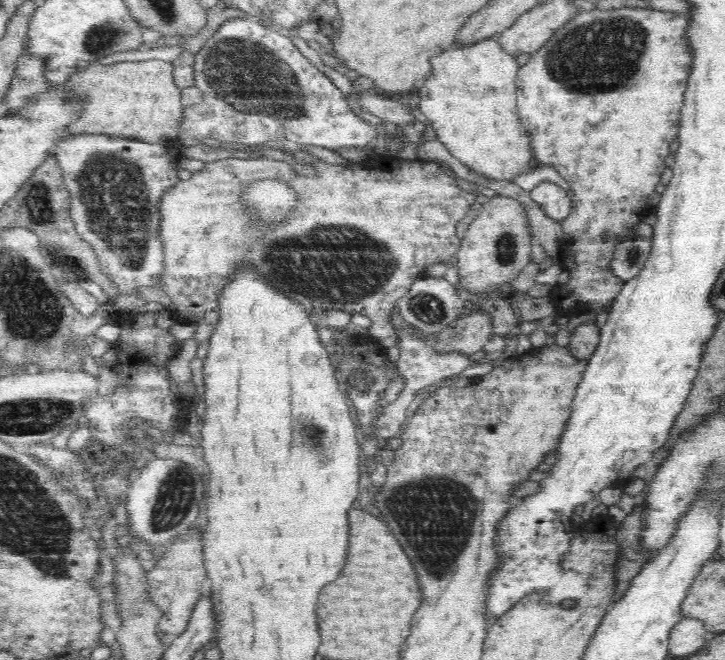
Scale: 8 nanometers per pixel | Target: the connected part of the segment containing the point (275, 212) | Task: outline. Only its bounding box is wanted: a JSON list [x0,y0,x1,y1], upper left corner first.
[241,180,296,220]

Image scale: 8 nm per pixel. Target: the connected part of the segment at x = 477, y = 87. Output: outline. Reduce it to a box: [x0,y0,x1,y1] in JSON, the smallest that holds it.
[417,35,533,181]

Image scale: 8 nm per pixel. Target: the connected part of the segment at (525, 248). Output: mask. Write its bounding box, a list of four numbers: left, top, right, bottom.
[453,196,531,295]

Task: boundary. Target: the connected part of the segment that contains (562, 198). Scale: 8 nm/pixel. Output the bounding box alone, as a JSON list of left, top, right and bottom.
[531,181,572,222]

